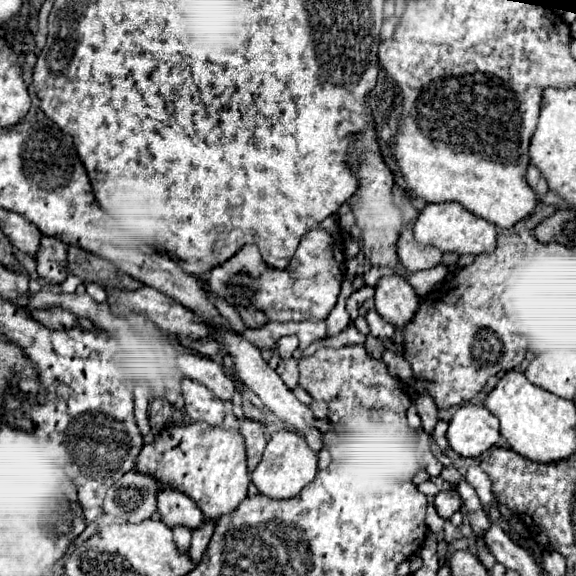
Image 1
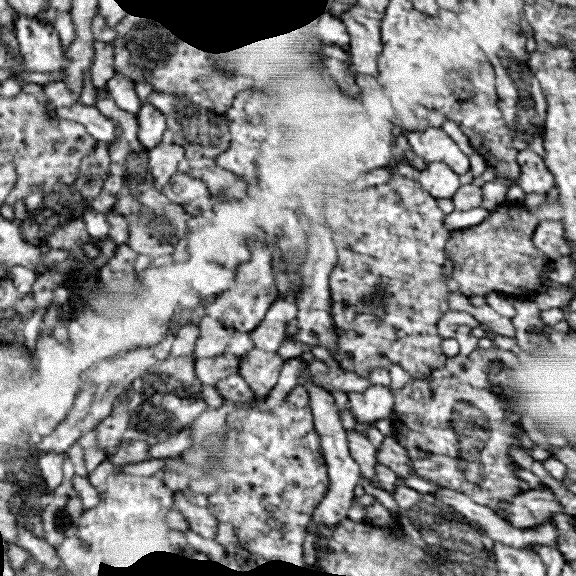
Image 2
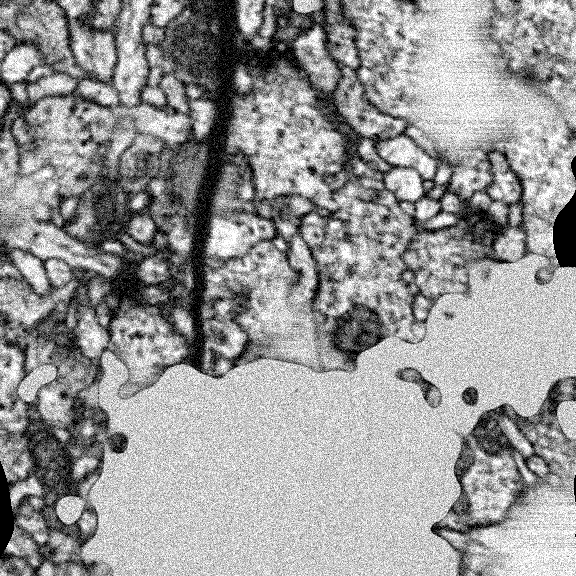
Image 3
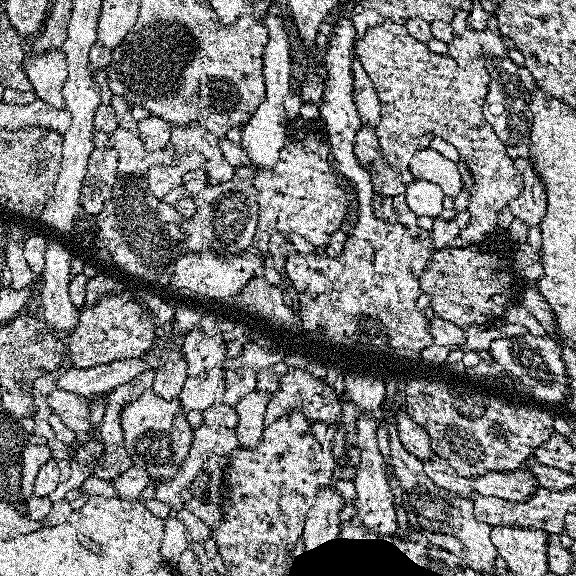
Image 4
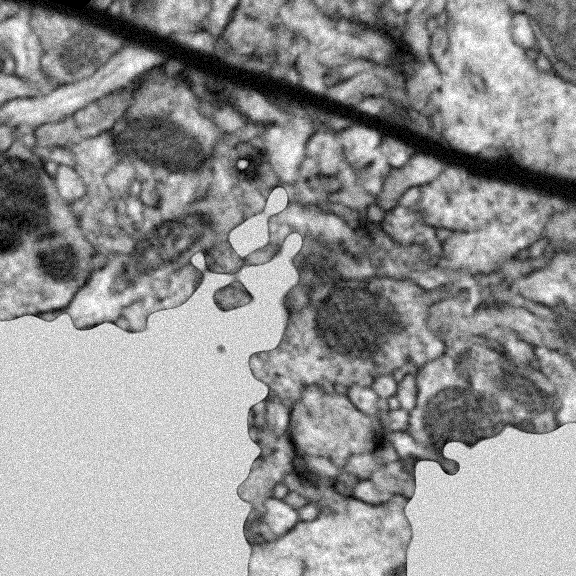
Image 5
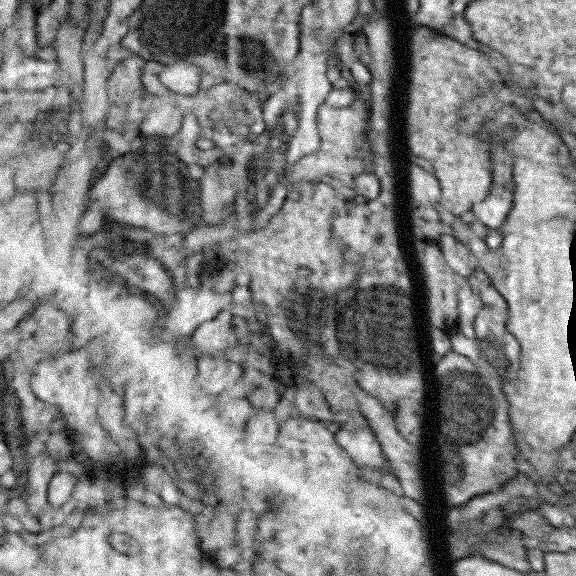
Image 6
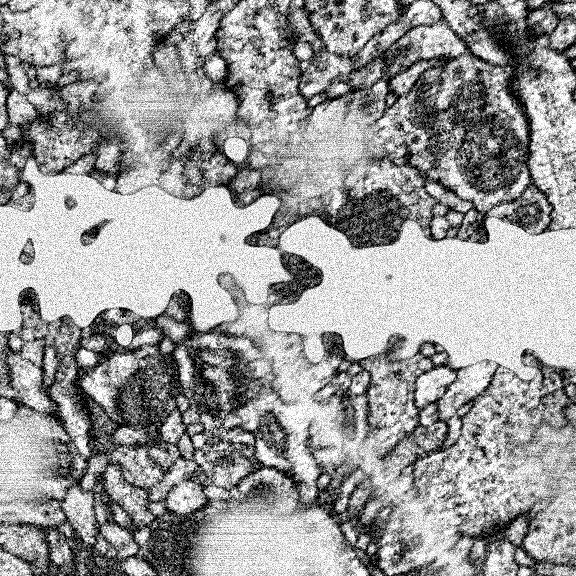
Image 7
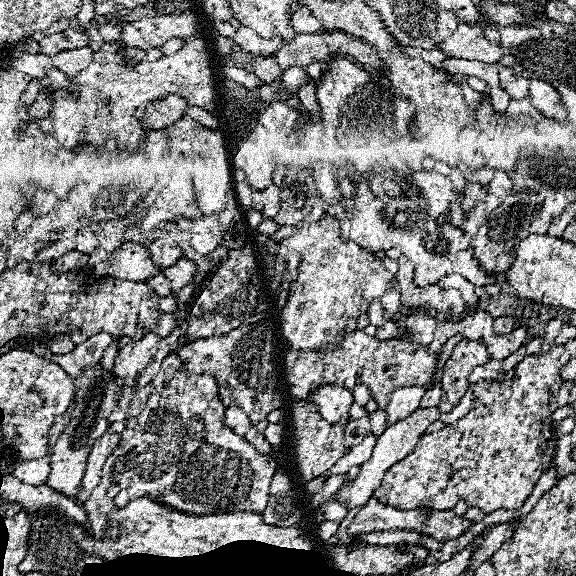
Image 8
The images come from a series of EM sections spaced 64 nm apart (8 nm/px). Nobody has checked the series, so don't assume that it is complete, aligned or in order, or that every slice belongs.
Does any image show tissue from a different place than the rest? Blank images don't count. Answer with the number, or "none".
1

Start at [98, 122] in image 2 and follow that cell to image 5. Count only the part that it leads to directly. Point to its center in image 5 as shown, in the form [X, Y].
[94, 160]

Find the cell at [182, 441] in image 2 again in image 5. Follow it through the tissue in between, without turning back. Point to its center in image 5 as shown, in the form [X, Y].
[421, 79]

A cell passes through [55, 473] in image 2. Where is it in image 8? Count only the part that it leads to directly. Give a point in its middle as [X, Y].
[72, 61]

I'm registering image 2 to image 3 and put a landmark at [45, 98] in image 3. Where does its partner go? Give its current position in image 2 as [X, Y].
[0, 102]

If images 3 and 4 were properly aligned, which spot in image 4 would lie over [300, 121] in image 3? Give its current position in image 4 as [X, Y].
[317, 179]

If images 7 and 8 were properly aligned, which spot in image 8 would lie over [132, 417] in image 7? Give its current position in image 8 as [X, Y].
[386, 110]

